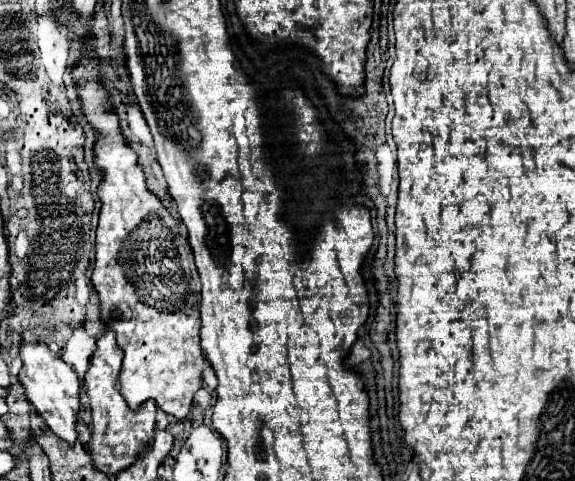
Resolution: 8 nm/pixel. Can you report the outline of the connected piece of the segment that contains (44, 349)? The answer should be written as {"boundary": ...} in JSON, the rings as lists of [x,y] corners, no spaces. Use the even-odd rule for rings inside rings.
{"boundary":[[[22,342],[20,346],[20,356],[22,356],[22,370],[18,374],[18,380],[22,382],[26,390],[26,398],[34,404],[36,412],[44,418],[48,428],[62,440],[66,440],[70,446],[76,440],[76,422],[80,420],[80,380],[76,372],[62,362],[54,352],[44,342],[36,344],[26,344]]]}

